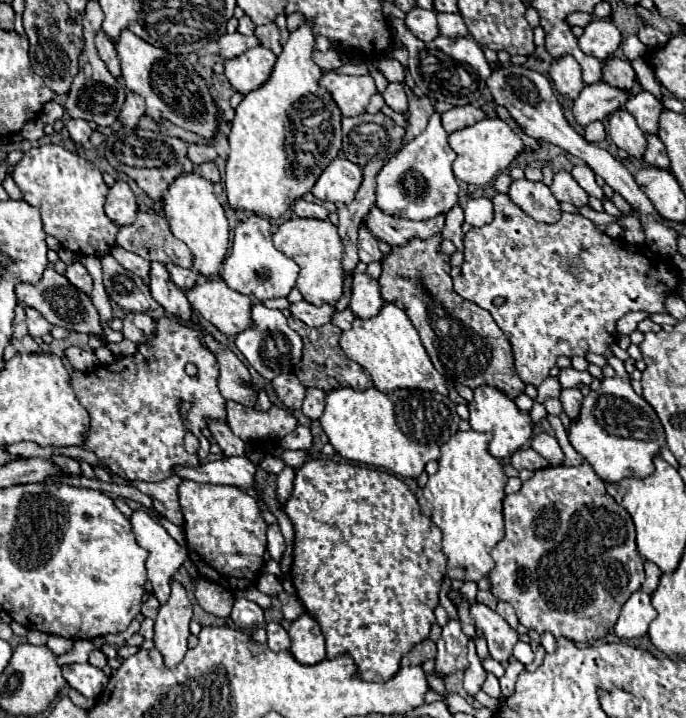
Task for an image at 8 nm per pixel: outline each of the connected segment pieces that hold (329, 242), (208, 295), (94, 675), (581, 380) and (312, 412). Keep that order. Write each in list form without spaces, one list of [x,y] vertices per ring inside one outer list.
[[[291,218],[279,226],[279,230],[273,234],[273,242],[301,268],[297,288],[307,302],[315,306],[321,306],[325,302],[335,304],[343,296],[343,268],[341,268],[343,244],[335,224],[317,218]]]
[[[207,280],[185,290],[193,310],[223,334],[237,334],[251,324],[253,300],[231,290],[223,280]]]
[[[89,662],[63,666],[63,678],[71,688],[79,690],[87,698],[97,698],[105,690],[105,684],[109,682],[105,672],[91,666]]]
[[[561,368],[561,374],[559,374],[559,382],[563,388],[579,388],[583,384],[591,384],[593,376],[589,372],[581,372],[581,370],[575,370],[575,368]]]
[[[309,388],[307,390],[307,396],[303,400],[303,414],[307,418],[319,418],[323,414],[323,400],[325,400],[325,392],[323,390],[317,390],[317,388]]]

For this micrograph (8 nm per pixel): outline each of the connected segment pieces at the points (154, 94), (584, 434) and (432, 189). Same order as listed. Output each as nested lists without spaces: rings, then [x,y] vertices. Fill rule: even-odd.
[[[121,32],[119,40],[115,42],[115,50],[121,62],[121,72],[125,78],[125,86],[137,94],[141,94],[147,102],[147,114],[153,120],[169,120],[185,130],[211,138],[217,130],[217,106],[209,94],[205,80],[195,72],[193,64],[187,62],[181,54],[169,54],[165,48],[153,48],[145,44],[139,36],[129,32]]]
[[[614,355],[607,360],[615,369],[615,376],[603,378],[601,390],[591,390],[583,398],[581,412],[577,420],[569,424],[567,436],[571,446],[593,466],[601,480],[617,484],[623,478],[645,478],[653,472],[653,456],[665,444],[665,432],[655,410],[635,394],[623,361]]]
[[[435,112],[429,118],[427,128],[413,142],[409,142],[405,148],[401,148],[377,174],[377,206],[385,214],[409,218],[409,220],[429,220],[441,212],[449,212],[457,204],[457,192],[459,192],[457,178],[453,176],[453,168],[451,168],[453,160],[455,160],[455,152],[449,148],[447,132],[443,130],[439,114]]]

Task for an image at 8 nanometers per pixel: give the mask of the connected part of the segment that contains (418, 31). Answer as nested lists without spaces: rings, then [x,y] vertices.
[[[415,6],[411,12],[407,12],[405,24],[423,42],[431,42],[433,38],[439,36],[437,18],[435,18],[435,12],[431,12],[431,10],[423,10],[423,8]]]

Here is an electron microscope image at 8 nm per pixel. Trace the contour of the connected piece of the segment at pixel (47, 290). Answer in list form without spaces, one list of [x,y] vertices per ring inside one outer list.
[[[51,264],[47,266],[43,278],[37,284],[17,284],[15,292],[17,292],[17,298],[21,302],[25,302],[27,306],[39,310],[53,326],[67,328],[69,332],[99,336],[103,342],[107,342],[105,332],[103,332],[103,328],[99,324],[99,312],[93,306],[91,296],[87,296],[79,288],[73,288],[73,284],[69,284],[69,280],[63,274],[59,274]]]

